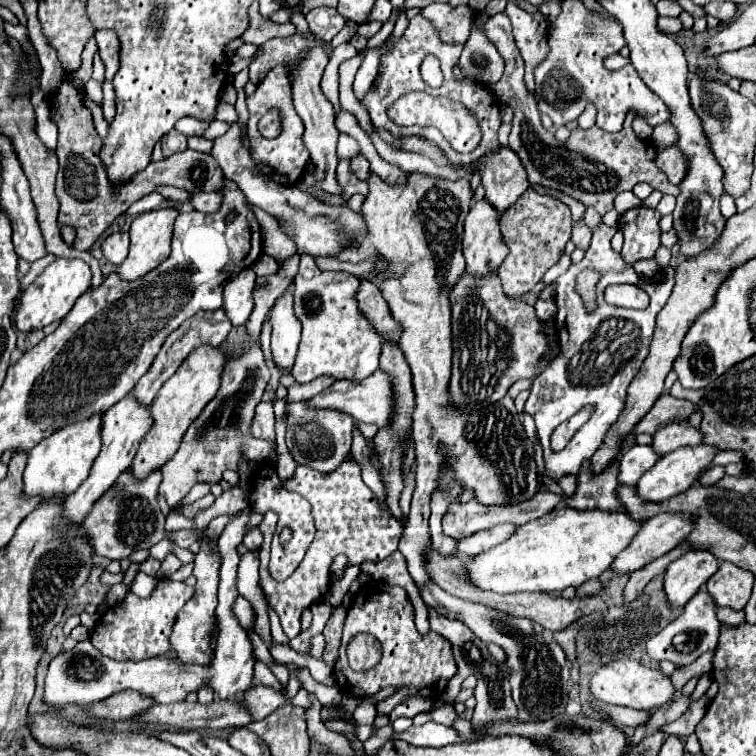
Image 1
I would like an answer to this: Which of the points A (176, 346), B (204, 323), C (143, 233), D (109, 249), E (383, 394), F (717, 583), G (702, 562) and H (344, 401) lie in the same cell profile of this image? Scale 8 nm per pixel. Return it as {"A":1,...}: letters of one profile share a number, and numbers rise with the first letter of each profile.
{"A":1,"B":1,"C":2,"D":3,"E":4,"F":5,"G":6,"H":4}

